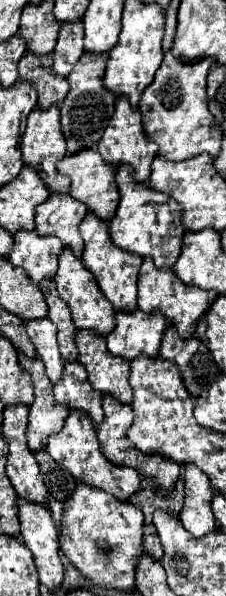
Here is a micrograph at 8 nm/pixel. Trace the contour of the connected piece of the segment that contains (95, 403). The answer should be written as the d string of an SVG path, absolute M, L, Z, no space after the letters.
M80 362L64 364L64 374L60 382L54 384L54 398L58 404L86 412L94 424L100 424L100 420L104 418L102 394L98 390L92 390L86 370L84 366L80 366Z

